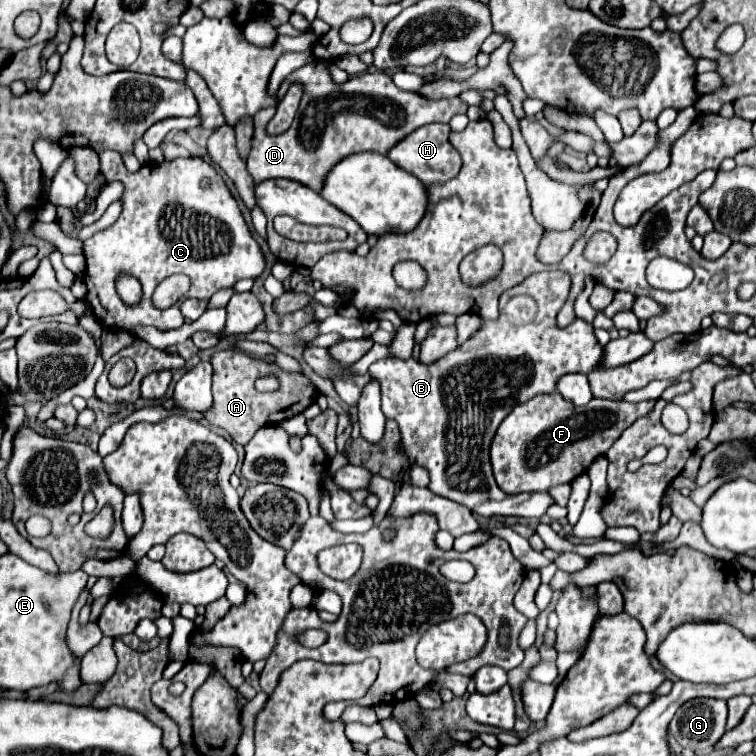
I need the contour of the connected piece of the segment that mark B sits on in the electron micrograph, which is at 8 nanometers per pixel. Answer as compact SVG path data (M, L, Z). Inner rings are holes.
M564 271L534 273L518 287L512 287L510 291L502 293L498 323L482 321L480 329L466 343L462 343L442 359L426 365L414 357L410 359L384 357L370 367L368 373L374 375L382 385L382 411L388 419L398 421L402 443L406 445L410 463L422 465L424 469L428 469L430 473L428 489L432 493L452 499L482 517L514 515L514 517L526 517L526 519L528 517L540 519L546 515L546 509L554 505L554 499L546 491L518 493L518 495L502 493L492 477L488 445L500 421L510 413L512 405L516 405L518 401L528 401L538 393L552 393L556 389L558 377L562 377L564 373L590 373L602 365L604 347L588 347L588 343L598 343L592 323L586 323L576 317L564 329L558 329L556 325L558 311L568 297L568 289L570 289L570 277ZM508 303L536 303L538 311L534 313L534 317L528 317L528 319L522 317L518 321L518 315L510 317L504 313L504 307Z

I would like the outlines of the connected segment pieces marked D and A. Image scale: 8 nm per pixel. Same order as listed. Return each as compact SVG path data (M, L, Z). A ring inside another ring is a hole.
M320 59L300 67L282 81L277 91L280 100L292 83L302 85L304 95L288 131L280 135L266 133L266 125L275 114L273 107L262 109L253 117L254 135L246 169L254 183L284 177L298 181L312 191L320 191L322 177L328 173L330 165L336 165L336 161L346 155L358 151L388 153L388 149L392 149L400 137L412 133L412 129L428 123L448 123L454 115L466 113L469 107L459 97L434 101L420 97L416 91L402 91L384 71L366 71L362 75L348 77L346 83L338 85L332 81L330 61Z
M238 349L216 351L210 357L210 363L214 367L214 381L212 381L214 403L208 411L204 411L204 419L210 425L218 425L218 427L226 429L238 445L246 445L260 427L274 425L274 423L280 423L284 419L290 419L290 417L302 413L306 407L316 403L316 399L320 395L320 391L314 387L314 383L304 373L284 371L276 363L256 359ZM268 373L278 375L278 379L280 379L278 393L256 391L256 387L254 387L256 377L268 375Z

